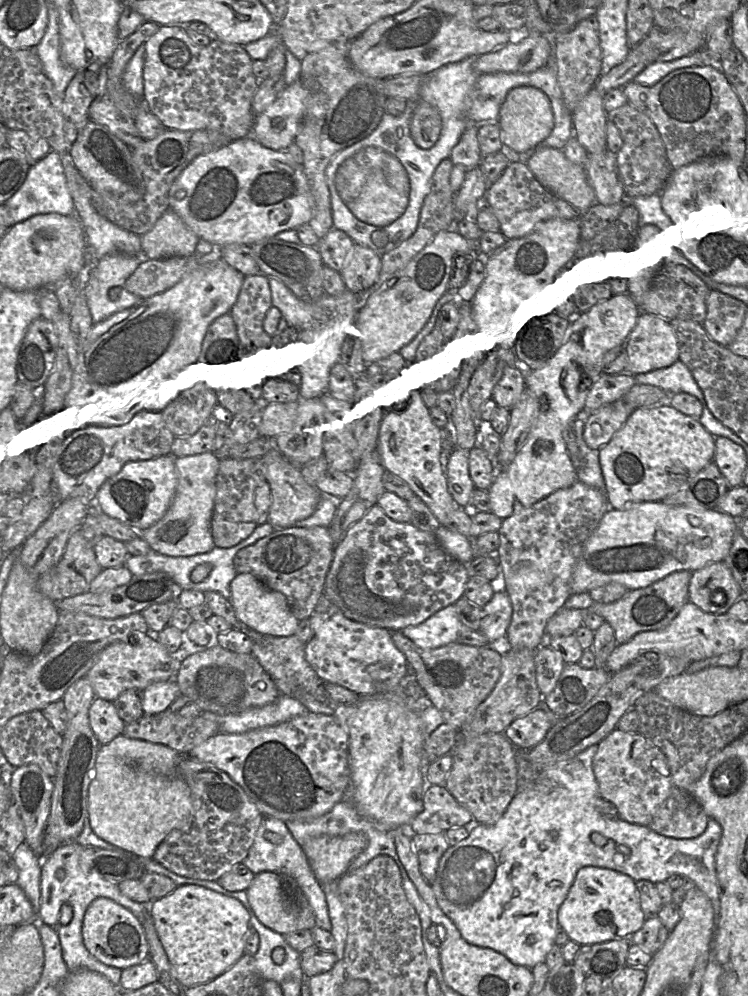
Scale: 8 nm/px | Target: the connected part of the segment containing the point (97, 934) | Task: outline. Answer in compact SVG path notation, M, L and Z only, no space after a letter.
M98 897L88 906L82 923L82 938L92 956L120 970L140 964L149 957L149 945L139 919L130 910L106 897Z

